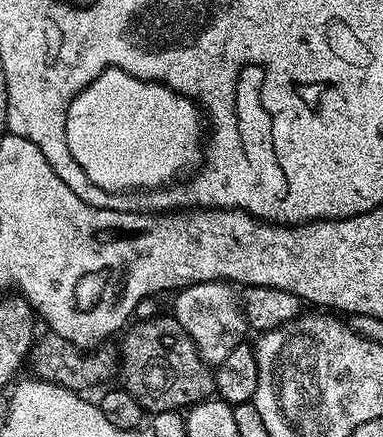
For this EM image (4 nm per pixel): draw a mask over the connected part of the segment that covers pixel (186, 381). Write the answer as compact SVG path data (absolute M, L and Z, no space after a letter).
M172 316L149 318L132 326L120 335L119 378L125 381L123 389L139 400L142 410L150 415L168 410L181 412L214 397L213 370L199 356L191 336L183 332Z

